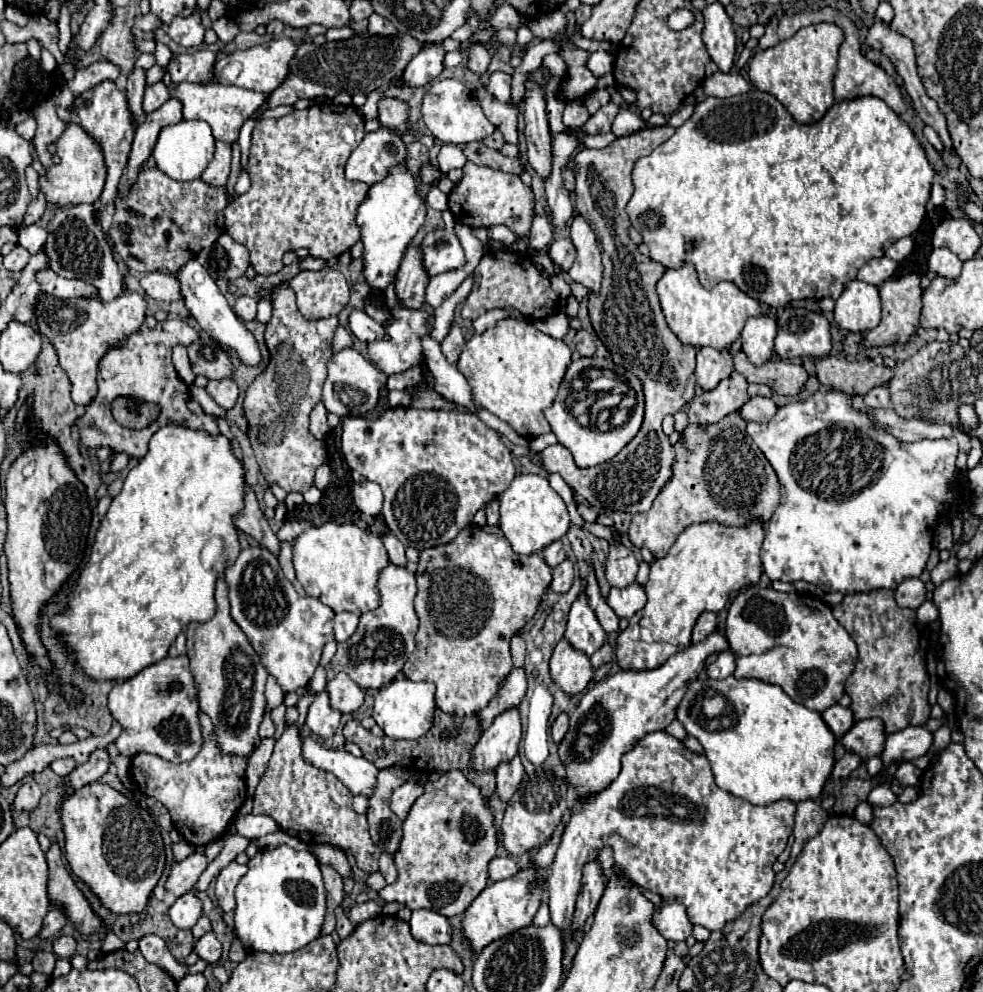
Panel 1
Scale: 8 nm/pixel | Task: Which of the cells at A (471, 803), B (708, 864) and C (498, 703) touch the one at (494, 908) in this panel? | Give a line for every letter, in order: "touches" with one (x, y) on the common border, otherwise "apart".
A: touches (475, 898)
B: touches (544, 889)
C: apart

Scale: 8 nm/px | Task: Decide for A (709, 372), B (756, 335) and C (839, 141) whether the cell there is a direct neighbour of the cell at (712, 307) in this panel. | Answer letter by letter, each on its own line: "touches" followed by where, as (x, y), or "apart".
A: touches (714, 348)
B: touches (746, 321)
C: touches (716, 283)

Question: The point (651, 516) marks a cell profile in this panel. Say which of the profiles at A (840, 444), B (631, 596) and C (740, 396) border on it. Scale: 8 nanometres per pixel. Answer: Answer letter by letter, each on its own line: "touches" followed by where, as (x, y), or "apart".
A: touches (771, 467)
B: apart
C: touches (715, 422)

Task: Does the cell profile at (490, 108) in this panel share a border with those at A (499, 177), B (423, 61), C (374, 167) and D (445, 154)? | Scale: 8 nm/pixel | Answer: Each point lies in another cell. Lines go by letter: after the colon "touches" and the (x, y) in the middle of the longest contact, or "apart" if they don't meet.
A: apart
B: apart
C: apart
D: apart

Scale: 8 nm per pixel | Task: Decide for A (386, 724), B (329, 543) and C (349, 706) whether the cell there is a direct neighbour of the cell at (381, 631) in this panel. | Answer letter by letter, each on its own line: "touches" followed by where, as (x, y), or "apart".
A: touches (388, 683)
B: touches (377, 591)
C: touches (349, 677)

